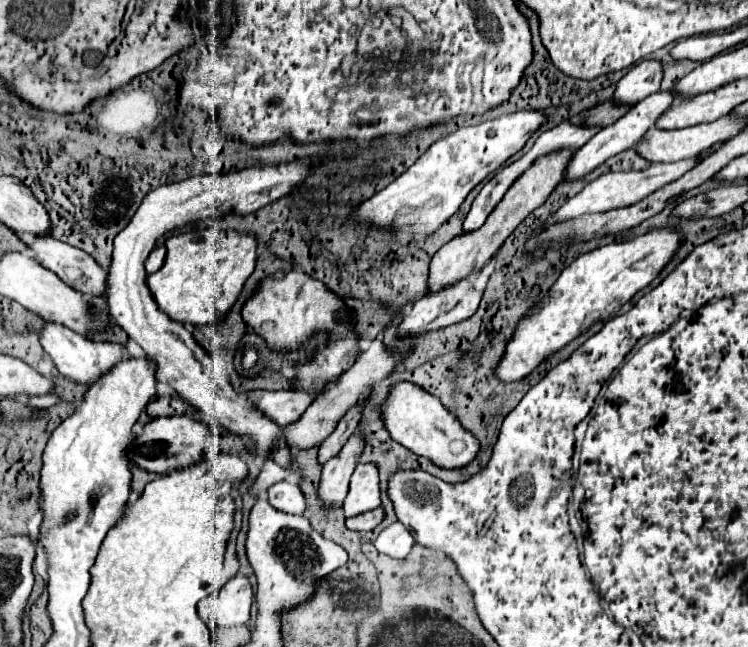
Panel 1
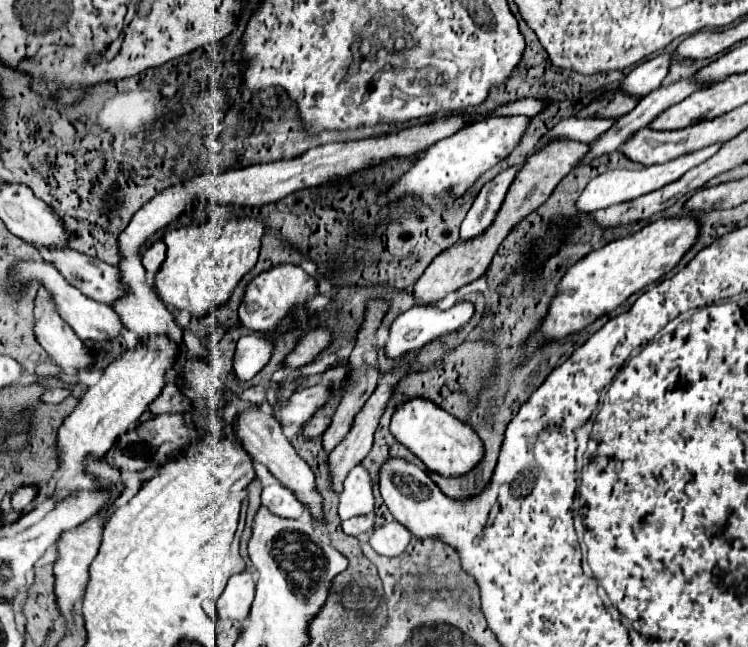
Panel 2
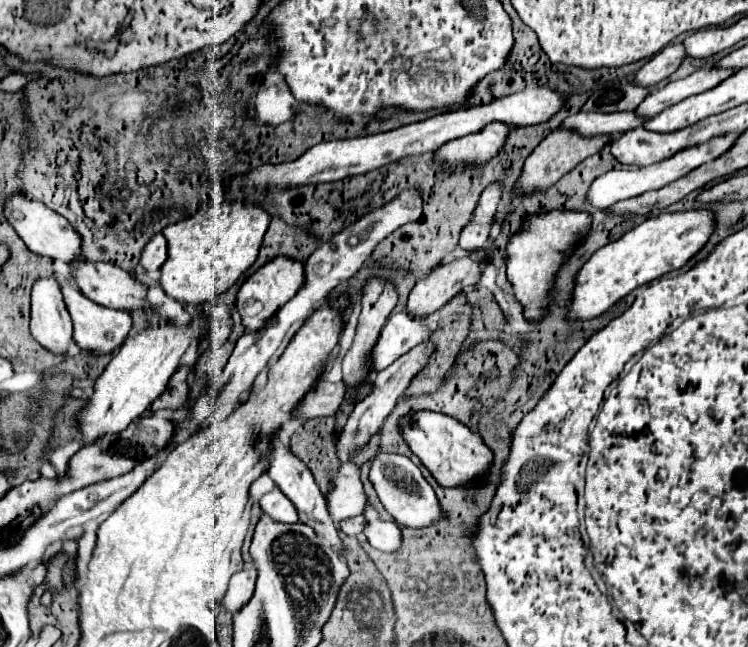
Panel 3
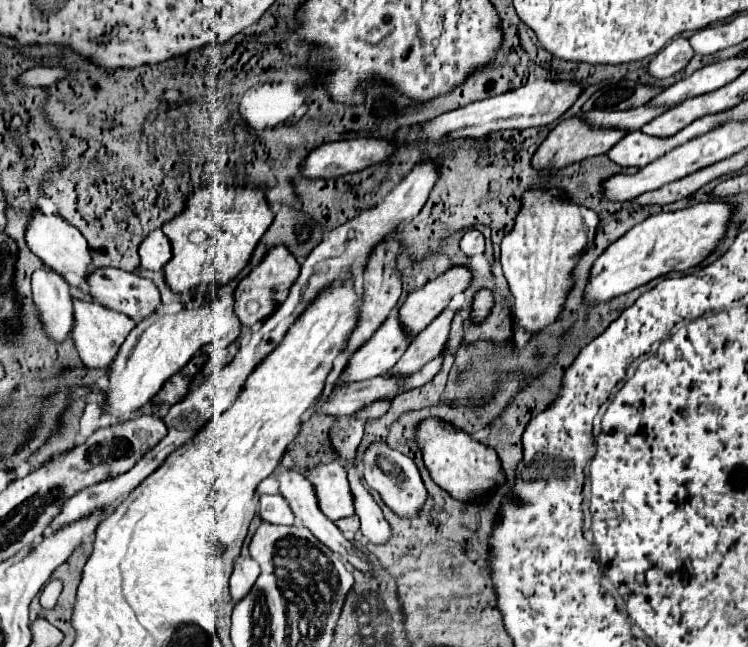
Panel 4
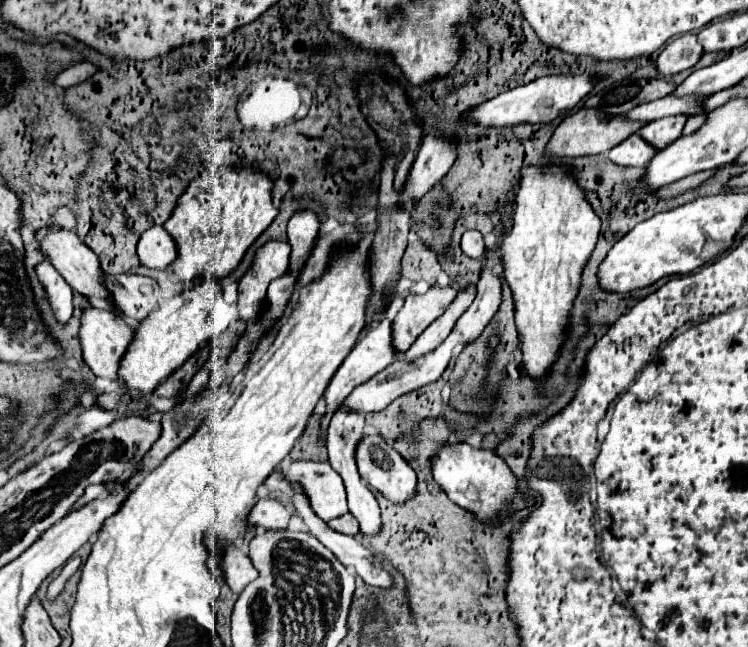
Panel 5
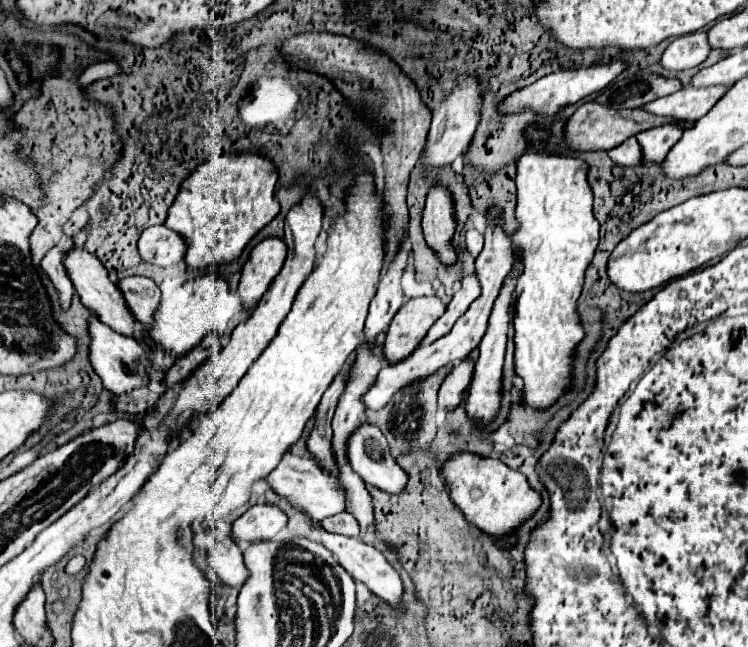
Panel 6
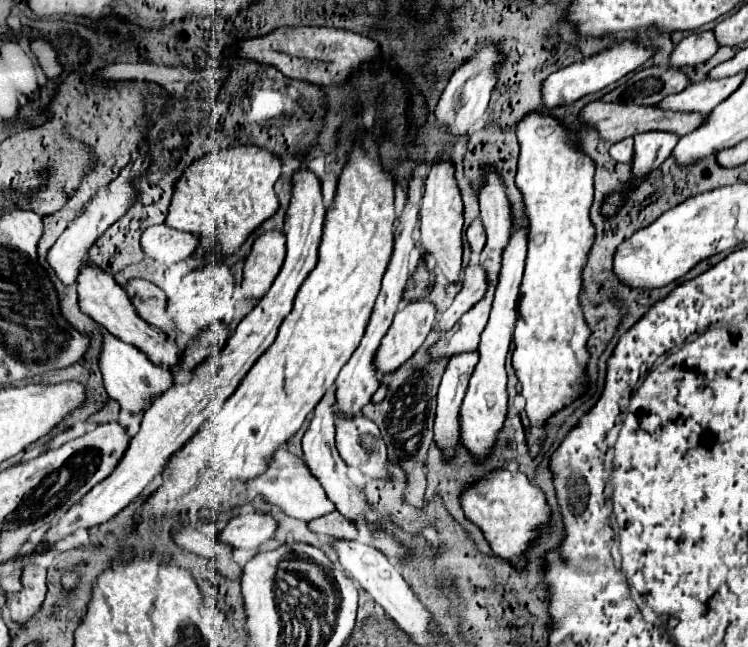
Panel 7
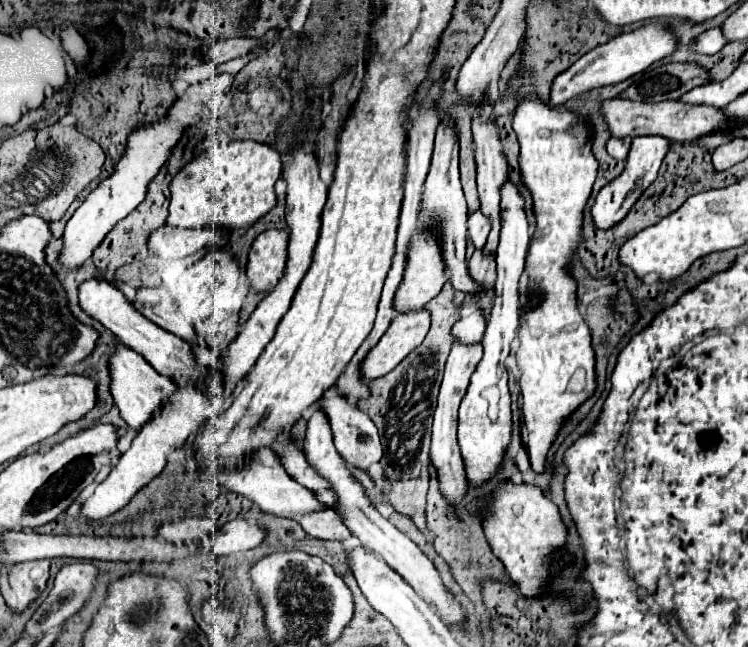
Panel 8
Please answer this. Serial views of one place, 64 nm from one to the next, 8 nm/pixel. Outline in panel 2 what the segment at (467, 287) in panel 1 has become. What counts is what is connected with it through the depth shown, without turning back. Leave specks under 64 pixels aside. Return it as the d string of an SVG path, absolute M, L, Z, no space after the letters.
M456 300L454 306L452 308L446 308L446 310L442 310L438 304L414 304L410 310L406 310L404 314L400 314L392 322L390 336L388 336L388 342L386 342L386 354L388 354L388 358L402 356L406 350L420 348L426 342L430 342L430 340L434 340L434 338L438 338L442 334L448 334L452 330L458 330L472 316L474 316L474 304L470 300Z

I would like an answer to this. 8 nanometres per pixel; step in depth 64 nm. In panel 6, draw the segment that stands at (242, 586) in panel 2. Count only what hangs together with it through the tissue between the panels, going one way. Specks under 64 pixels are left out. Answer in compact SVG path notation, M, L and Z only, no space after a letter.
M217 528L200 533L194 538L194 544L200 544L200 548L208 554L212 568L224 584L240 588L250 578L240 548L230 536L222 534Z

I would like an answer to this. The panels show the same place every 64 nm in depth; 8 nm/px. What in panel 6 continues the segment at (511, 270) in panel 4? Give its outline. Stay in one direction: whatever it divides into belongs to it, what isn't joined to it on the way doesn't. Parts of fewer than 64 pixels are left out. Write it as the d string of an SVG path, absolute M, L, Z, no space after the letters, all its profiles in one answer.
M528 148L518 160L516 188L518 228L510 240L522 272L514 288L514 364L516 374L524 380L528 404L546 408L568 388L572 352L584 336L576 302L582 292L584 272L598 246L600 224L592 212L586 168L578 158L546 156Z

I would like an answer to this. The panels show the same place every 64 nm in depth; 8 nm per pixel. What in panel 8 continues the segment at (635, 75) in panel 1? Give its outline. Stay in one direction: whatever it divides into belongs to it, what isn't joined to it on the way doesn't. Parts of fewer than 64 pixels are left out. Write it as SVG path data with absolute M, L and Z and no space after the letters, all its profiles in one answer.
M710 28L710 30L702 32L690 44L690 52L694 52L694 54L716 54L724 44L726 44L726 40L724 40L720 28Z

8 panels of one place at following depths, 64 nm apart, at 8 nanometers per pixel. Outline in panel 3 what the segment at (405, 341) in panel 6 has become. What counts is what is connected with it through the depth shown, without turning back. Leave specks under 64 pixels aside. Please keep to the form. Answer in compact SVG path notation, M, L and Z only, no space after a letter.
M482 252L478 260L472 260L472 256L468 254L448 264L434 266L430 274L424 280L416 282L416 286L412 288L406 310L416 316L436 312L442 304L452 300L464 286L478 284L484 264L488 264L488 260Z

